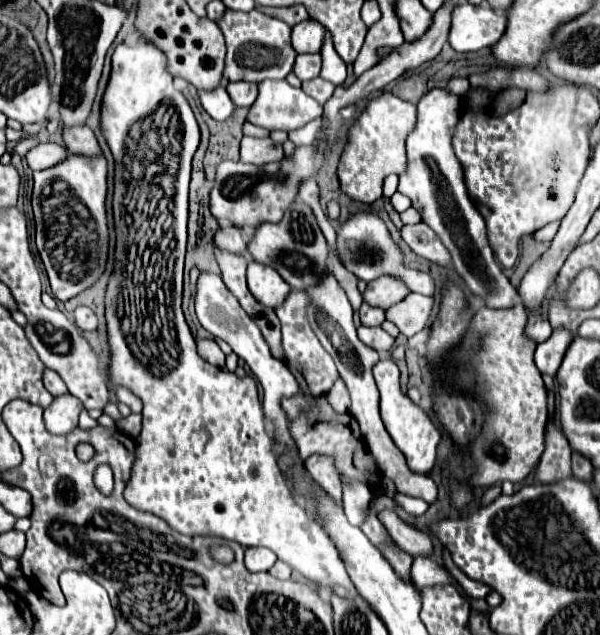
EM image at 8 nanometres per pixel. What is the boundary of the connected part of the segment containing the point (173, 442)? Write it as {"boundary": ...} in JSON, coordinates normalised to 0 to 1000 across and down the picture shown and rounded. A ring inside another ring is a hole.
{"boundary":[[[238,60],[228,63],[228,69],[212,72],[212,69],[198,69],[185,88],[185,120],[172,148],[172,161],[168,161],[168,208],[185,233],[185,243],[192,249],[192,274],[188,274],[188,356],[192,356],[192,416],[188,416],[188,428],[182,435],[182,447],[178,447],[178,460],[175,460],[175,504],[178,504],[178,539],[182,539],[182,598],[192,608],[205,608],[212,614],[222,614],[225,624],[235,627],[238,633],[238,677],[228,690],[228,715],[225,715],[225,728],[218,737],[218,753],[208,765],[208,787],[238,806],[252,806],[265,816],[272,816],[288,835],[312,841],[312,844],[325,844],[325,841],[355,841],[355,844],[368,844],[378,850],[392,850],[402,860],[442,860],[448,866],[455,866],[462,872],[465,882],[472,882],[475,888],[482,888],[488,898],[498,898],[508,910],[515,910],[518,917],[525,917],[535,926],[535,942],[558,932],[572,942],[592,942],[595,929],[588,923],[588,917],[582,913],[582,904],[562,872],[562,863],[555,860],[555,854],[548,854],[548,847],[542,847],[542,838],[535,835],[535,828],[522,819],[515,819],[515,813],[508,809],[505,800],[498,800],[492,794],[492,784],[482,772],[482,765],[475,765],[475,756],[468,753],[468,746],[462,746],[462,724],[455,715],[455,696],[448,690],[448,683],[442,680],[442,658],[438,658],[438,646],[435,646],[435,633],[428,624],[428,602],[418,592],[392,592],[388,586],[368,583],[348,570],[342,570],[332,557],[328,557],[328,545],[325,545],[325,532],[308,507],[305,488],[302,488],[302,460],[305,460],[305,406],[308,406],[308,384],[312,384],[312,290],[315,280],[298,280],[288,293],[288,277],[295,271],[295,243],[302,236],[302,271],[315,274],[318,271],[318,252],[322,243],[332,233],[335,224],[335,208],[332,208],[332,195],[308,157],[308,151],[288,139],[288,120],[282,120],[278,107],[275,107],[275,85],[268,85],[268,79],[262,79],[258,72],[252,72],[252,66],[242,66]],[[275,157],[275,167],[288,167],[295,180],[302,183],[302,202],[295,205],[295,214],[285,214],[288,220],[278,220],[282,230],[268,227],[268,230],[228,230],[228,233],[212,233],[212,243],[205,246],[205,230],[208,230],[208,211],[215,211],[218,198],[238,186],[245,186],[252,176],[262,173],[262,167],[268,167]]]}

